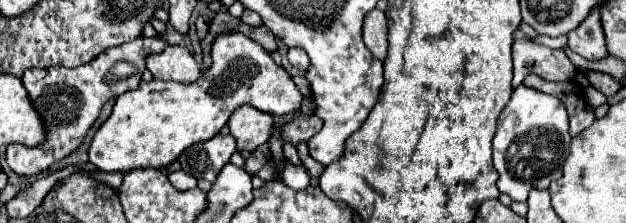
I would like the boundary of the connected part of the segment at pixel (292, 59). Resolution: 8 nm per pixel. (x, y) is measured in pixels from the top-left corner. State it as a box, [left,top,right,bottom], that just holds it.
[289,47,309,71]

